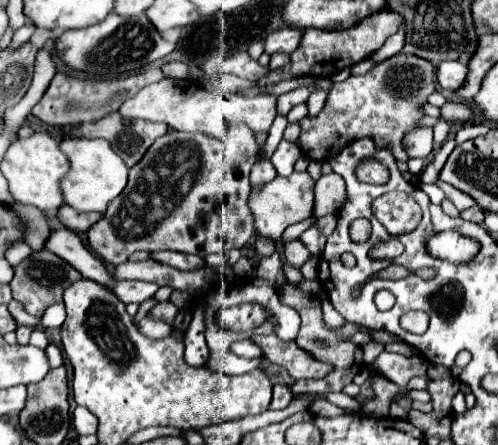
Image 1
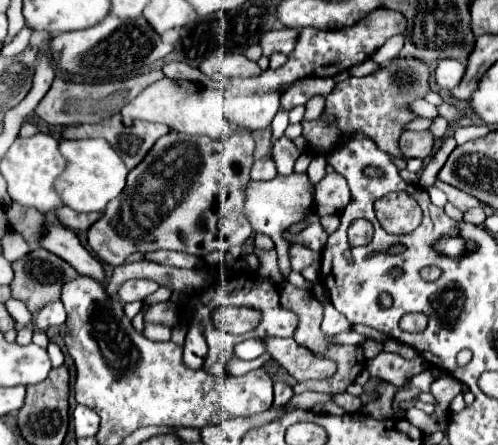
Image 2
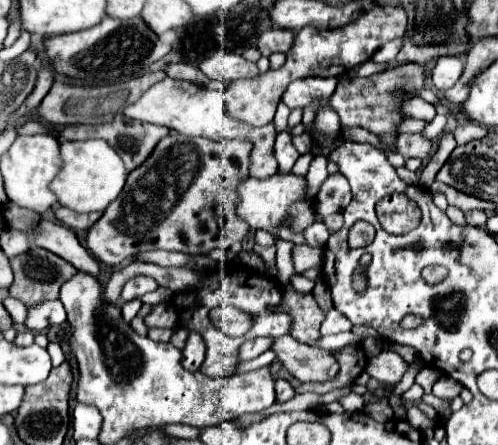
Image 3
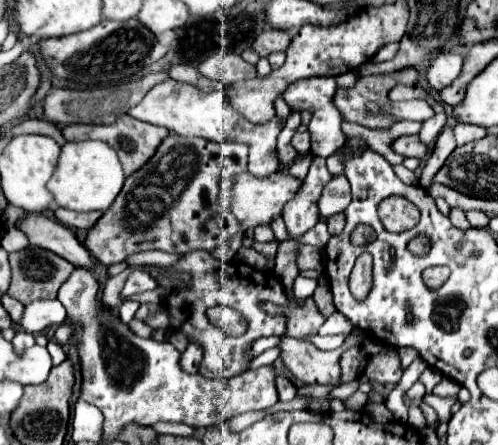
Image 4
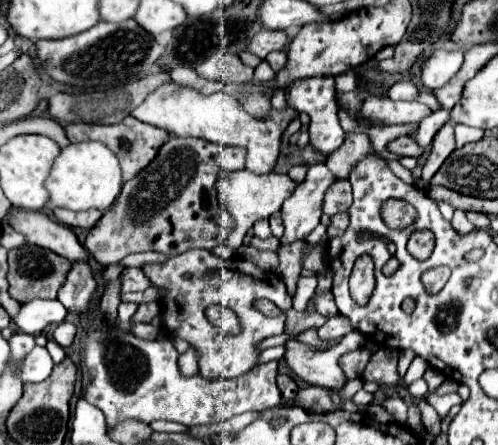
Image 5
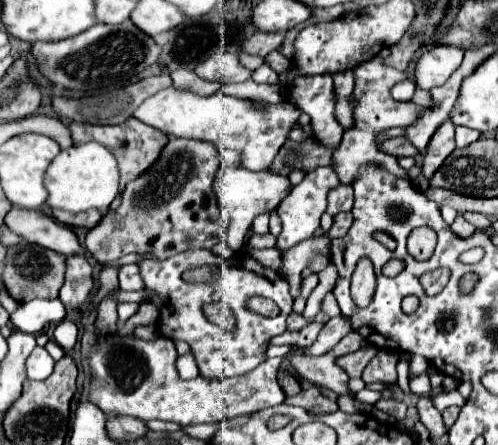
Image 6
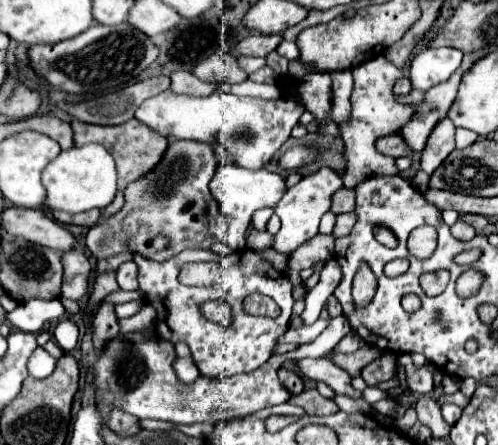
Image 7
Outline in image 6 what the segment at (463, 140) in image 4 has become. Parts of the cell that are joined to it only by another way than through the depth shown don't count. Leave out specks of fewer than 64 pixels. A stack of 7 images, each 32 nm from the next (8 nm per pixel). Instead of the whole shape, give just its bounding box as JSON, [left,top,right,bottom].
[456,126,480,148]

